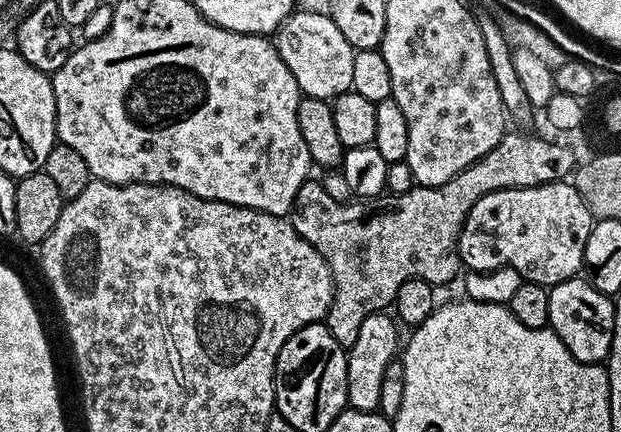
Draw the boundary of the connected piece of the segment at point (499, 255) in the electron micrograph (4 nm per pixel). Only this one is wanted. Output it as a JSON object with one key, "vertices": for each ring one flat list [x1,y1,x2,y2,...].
{"vertices":[[572,183,508,188,487,194,471,206,457,239,457,253,470,273,514,268,522,281,552,286,574,279,585,268,585,247,594,223]]}

